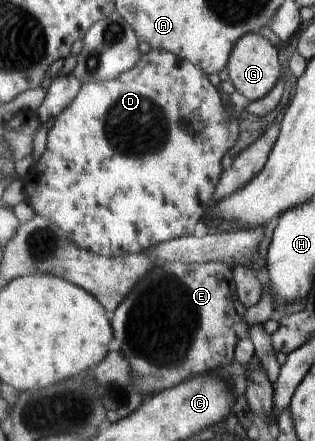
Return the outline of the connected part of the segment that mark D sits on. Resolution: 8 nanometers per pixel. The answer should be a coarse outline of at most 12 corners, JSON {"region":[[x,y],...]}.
{"region":[[151,48],[81,84],[23,179],[81,249],[193,234],[239,137]]}

